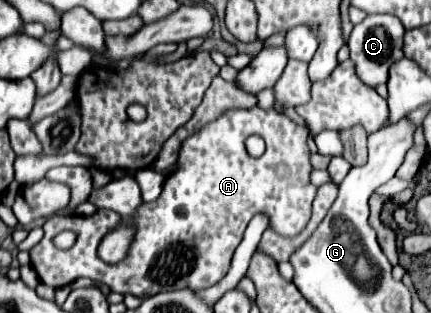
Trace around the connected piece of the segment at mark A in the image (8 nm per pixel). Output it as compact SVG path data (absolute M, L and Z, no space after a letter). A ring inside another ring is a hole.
M235 109L227 111L223 117L207 125L203 131L191 135L185 141L185 147L179 155L179 169L167 175L161 197L153 203L139 205L139 217L135 217L135 225L139 225L139 233L135 233L135 241L131 241L131 253L119 261L119 265L105 265L99 259L97 247L99 241L118 225L121 217L118 213L99 209L97 213L85 215L51 215L43 229L45 237L31 249L31 265L41 283L59 289L73 283L79 277L89 277L93 281L105 283L115 293L131 293L137 297L151 297L161 291L173 289L207 289L225 277L231 265L233 251L243 239L243 231L255 213L269 213L269 225L285 235L297 235L311 217L311 203L317 193L317 187L309 181L311 163L309 163L309 147L307 147L307 131L295 125L287 115L279 115L273 109ZM249 135L265 137L267 149L261 157L253 159L245 151L245 139ZM61 231L73 231L77 235L75 245L69 249L57 249L53 245L53 237Z

